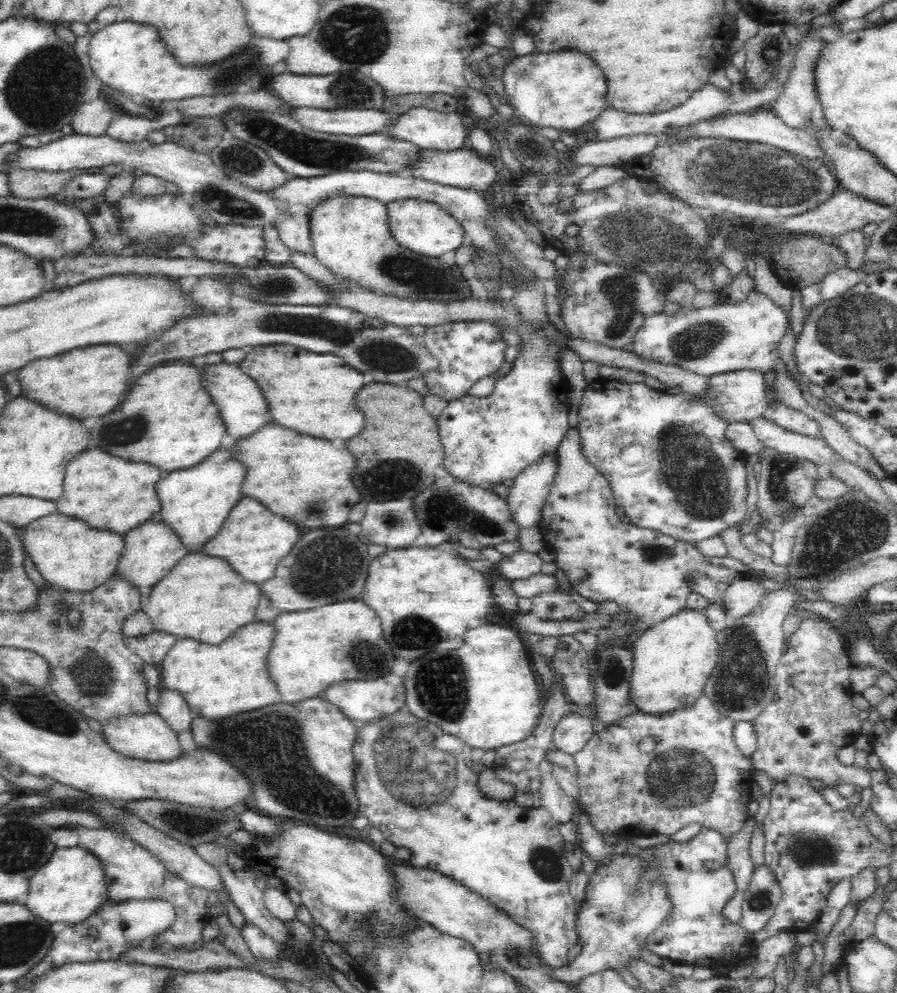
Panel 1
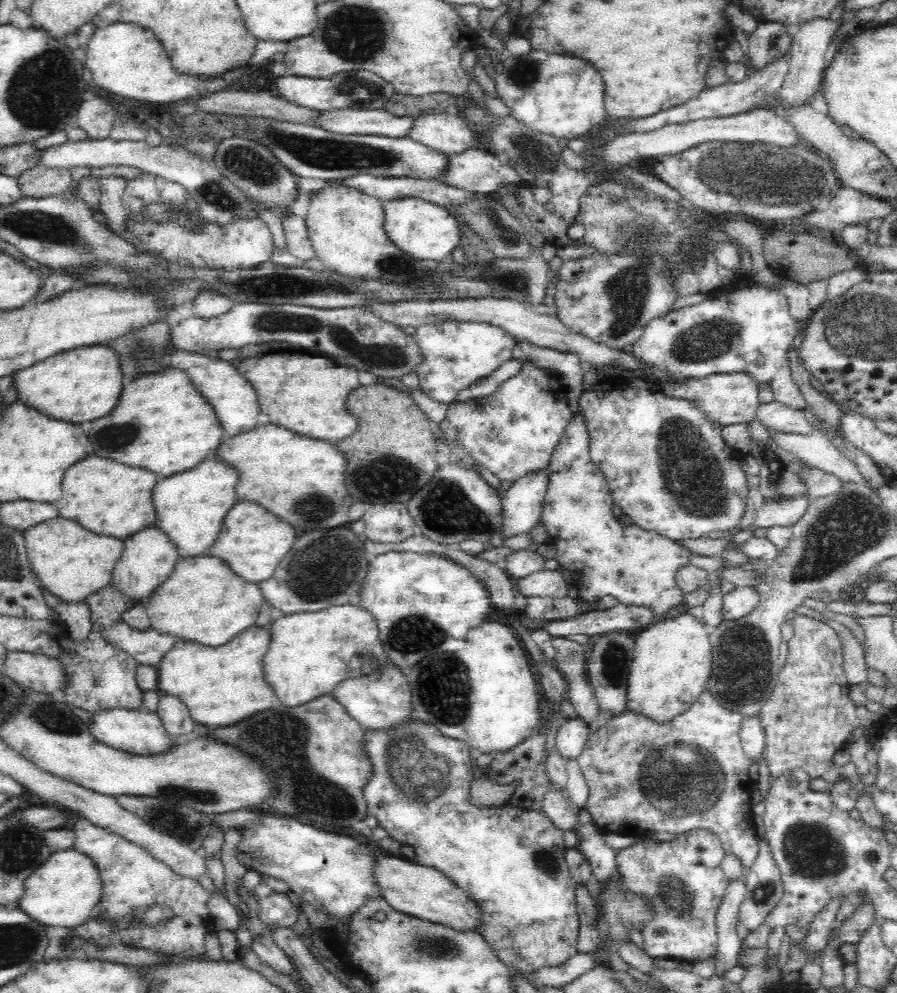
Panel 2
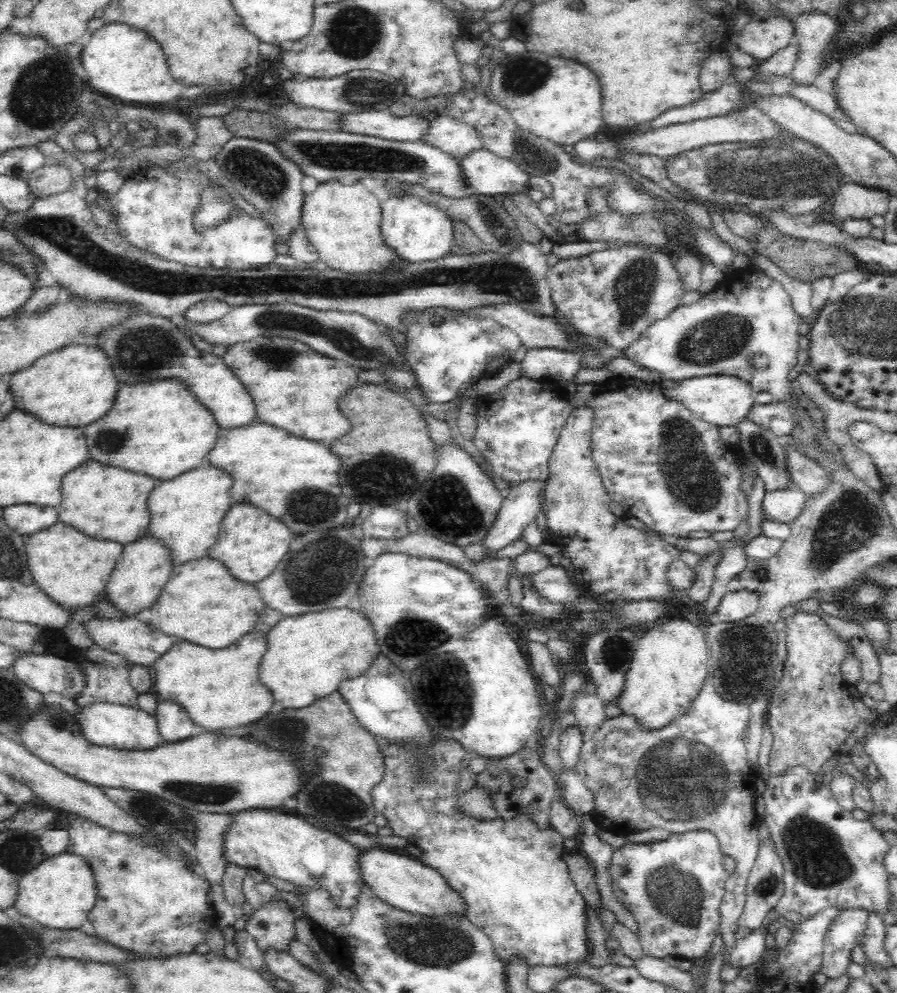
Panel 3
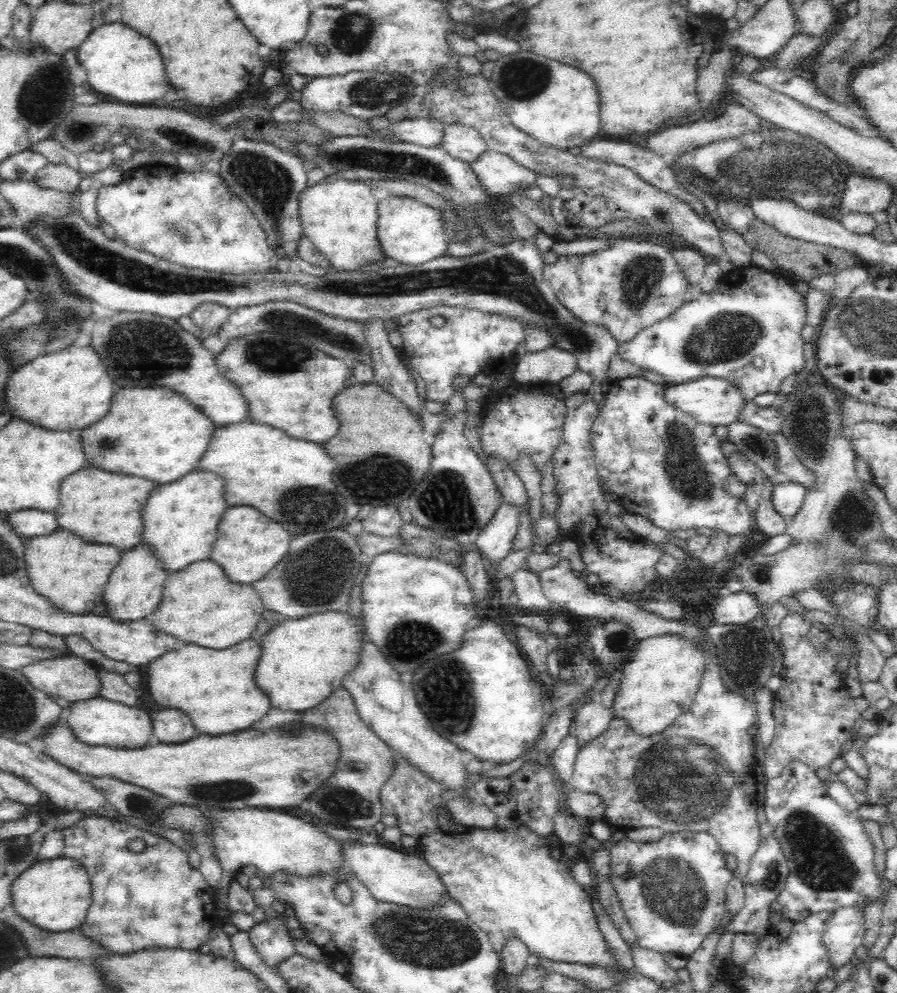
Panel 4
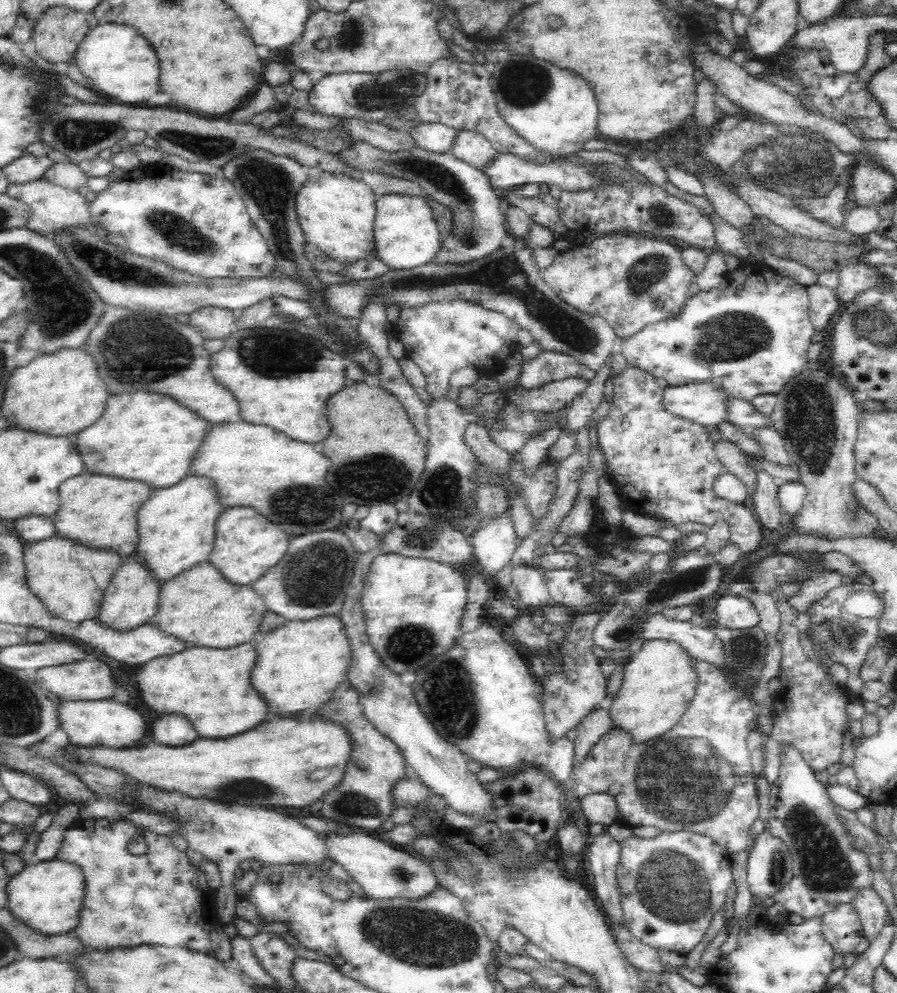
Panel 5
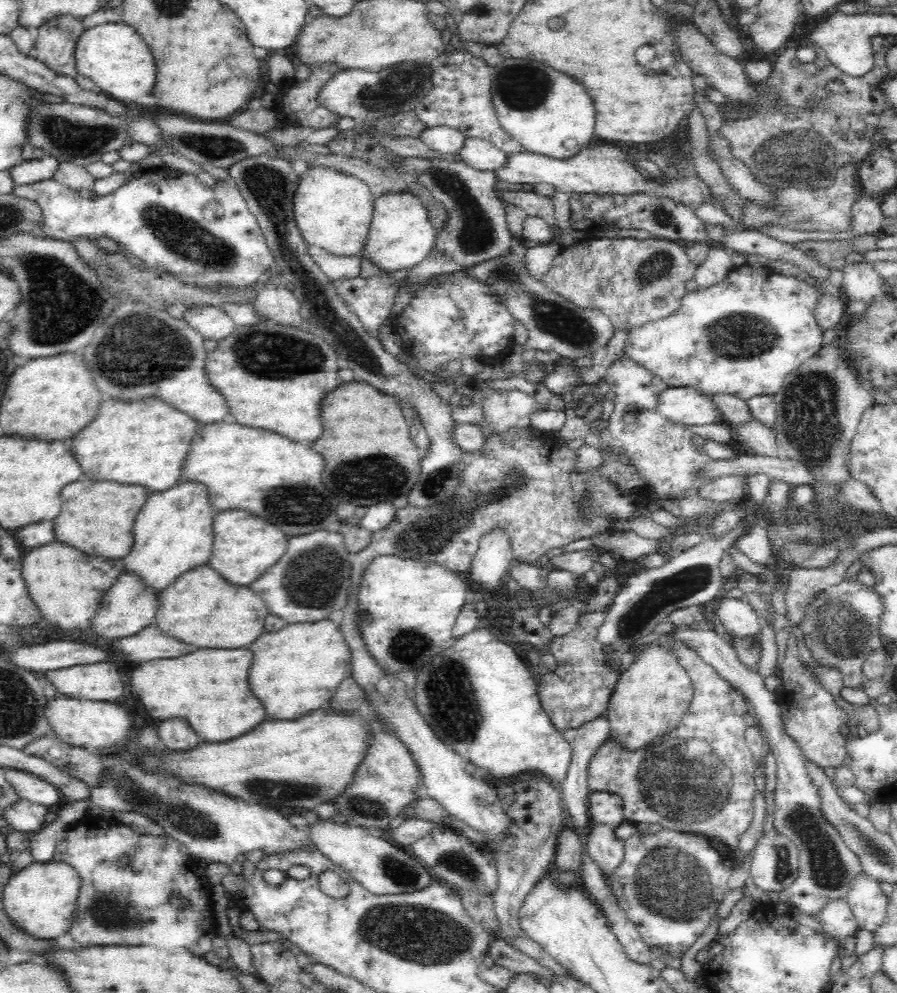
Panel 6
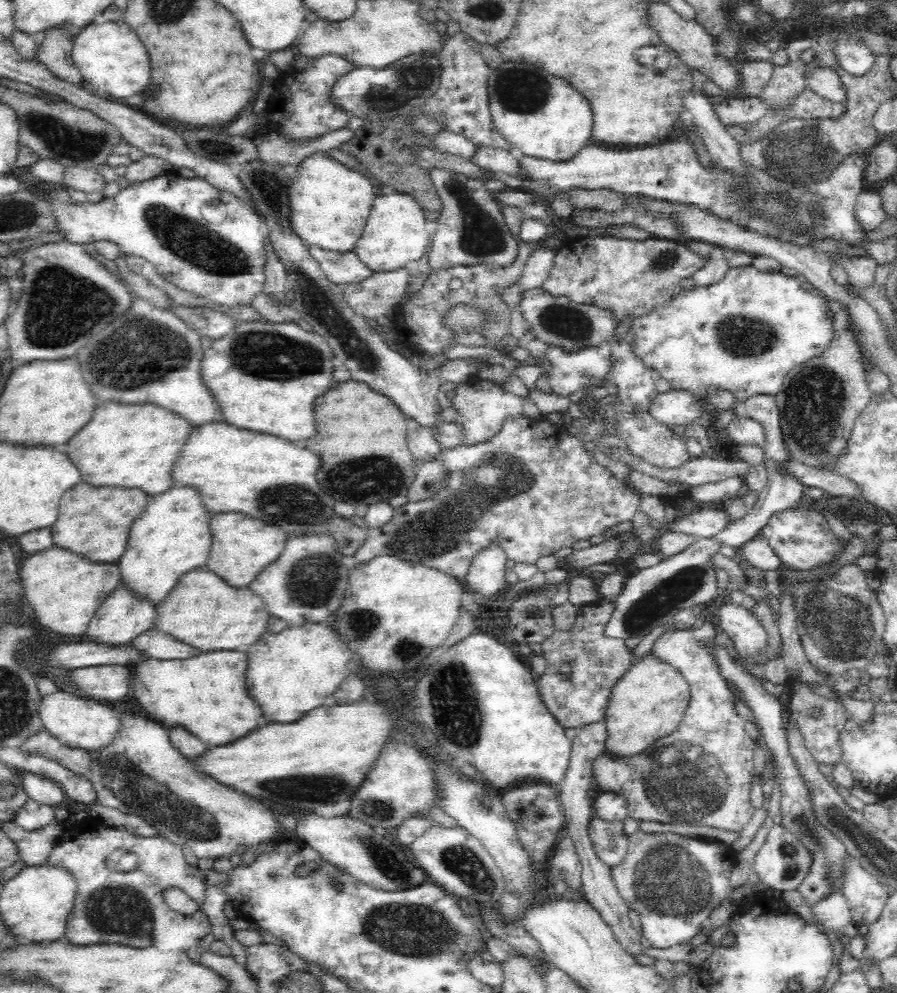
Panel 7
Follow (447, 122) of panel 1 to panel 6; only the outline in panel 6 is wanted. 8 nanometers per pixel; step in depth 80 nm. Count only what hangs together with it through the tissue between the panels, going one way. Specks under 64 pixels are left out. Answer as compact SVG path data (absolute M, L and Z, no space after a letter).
M466 138L466 148L458 155L466 165L479 171L496 171L504 168L510 160L508 153L480 138Z

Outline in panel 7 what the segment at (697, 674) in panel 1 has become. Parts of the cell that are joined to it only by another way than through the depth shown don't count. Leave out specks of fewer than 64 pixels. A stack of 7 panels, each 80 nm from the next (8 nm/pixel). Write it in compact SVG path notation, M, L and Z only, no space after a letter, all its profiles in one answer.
M652 655L644 656L612 688L602 722L606 725L604 753L612 758L630 758L675 732L690 701L690 688L672 666Z

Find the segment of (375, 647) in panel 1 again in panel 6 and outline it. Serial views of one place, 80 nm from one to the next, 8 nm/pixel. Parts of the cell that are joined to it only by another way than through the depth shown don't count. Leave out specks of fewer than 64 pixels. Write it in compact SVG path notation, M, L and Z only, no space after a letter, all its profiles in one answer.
M329 618L314 623L288 623L278 632L264 632L254 644L249 644L247 649L252 653L248 686L266 708L265 716L272 720L297 720L316 708L328 708L340 684L353 676L352 651L339 626Z

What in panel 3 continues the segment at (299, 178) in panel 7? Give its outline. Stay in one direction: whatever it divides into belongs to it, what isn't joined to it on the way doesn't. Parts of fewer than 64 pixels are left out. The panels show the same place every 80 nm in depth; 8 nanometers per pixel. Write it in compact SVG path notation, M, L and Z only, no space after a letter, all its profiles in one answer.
M320 182L314 192L304 196L301 211L302 225L320 259L327 268L347 273L383 271L406 264L384 245L380 232L381 218L380 201L360 182Z

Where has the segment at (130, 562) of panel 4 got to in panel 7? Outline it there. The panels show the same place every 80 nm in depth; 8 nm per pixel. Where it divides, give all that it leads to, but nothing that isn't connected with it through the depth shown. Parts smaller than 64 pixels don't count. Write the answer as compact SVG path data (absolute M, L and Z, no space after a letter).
M118 586L114 592L108 595L108 598L96 611L94 618L90 620L84 639L110 646L130 645L136 636L140 636L154 627L155 614L155 606L152 606L147 600L137 599L127 590Z

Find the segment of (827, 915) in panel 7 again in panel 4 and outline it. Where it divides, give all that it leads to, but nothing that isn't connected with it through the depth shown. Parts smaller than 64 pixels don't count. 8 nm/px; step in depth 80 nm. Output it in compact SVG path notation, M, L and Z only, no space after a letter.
M841 906L831 911L823 928L823 943L831 957L831 966L838 969L854 959L864 933L864 919L859 906Z

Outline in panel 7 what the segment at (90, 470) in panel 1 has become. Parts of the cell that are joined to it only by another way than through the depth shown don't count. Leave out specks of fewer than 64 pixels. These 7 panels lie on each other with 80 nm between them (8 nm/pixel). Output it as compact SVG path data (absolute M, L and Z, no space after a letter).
M82 482L61 496L56 522L49 528L53 546L92 563L117 564L126 550L131 524L146 505L147 494L136 488L96 488Z

